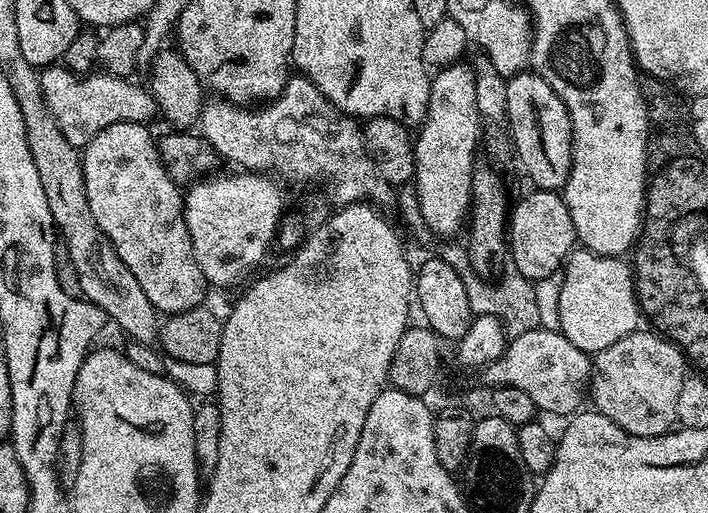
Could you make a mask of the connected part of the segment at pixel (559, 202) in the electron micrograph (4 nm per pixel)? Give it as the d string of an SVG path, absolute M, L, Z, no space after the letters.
M532 190L529 196L515 201L508 217L508 234L506 248L512 252L511 267L527 280L539 282L548 280L563 269L565 260L577 247L574 218L570 218L570 210L566 206L563 195L559 191Z

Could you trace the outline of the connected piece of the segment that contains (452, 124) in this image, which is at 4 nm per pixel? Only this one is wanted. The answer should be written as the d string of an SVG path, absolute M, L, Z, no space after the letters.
M464 62L448 64L439 69L431 77L430 102L426 110L424 123L419 125L417 134L414 136L415 147L415 175L416 196L414 202L420 207L420 213L424 219L424 225L428 227L429 233L434 237L452 238L460 227L466 224L466 217L470 212L472 202L472 174L477 165L476 143L482 140L482 121L478 110L478 101L474 91L474 71L468 68Z

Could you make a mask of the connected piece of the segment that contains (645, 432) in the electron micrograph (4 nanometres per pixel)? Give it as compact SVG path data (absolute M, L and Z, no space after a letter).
M637 330L626 334L626 338L618 338L614 346L606 346L606 350L595 353L592 360L592 379L590 381L590 400L593 400L595 411L602 413L610 422L617 424L623 432L635 436L660 436L663 432L673 431L678 410L678 394L682 390L682 382L686 379L684 364L686 357L671 340L655 331Z

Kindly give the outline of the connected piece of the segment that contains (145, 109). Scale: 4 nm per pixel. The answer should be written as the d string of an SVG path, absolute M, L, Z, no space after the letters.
M60 62L49 64L39 77L46 106L54 114L66 142L78 150L83 150L99 132L106 130L106 126L114 126L118 122L148 124L155 116L157 119L156 100L145 85L143 88L135 84L135 79L109 76L103 70L95 74L71 72Z

